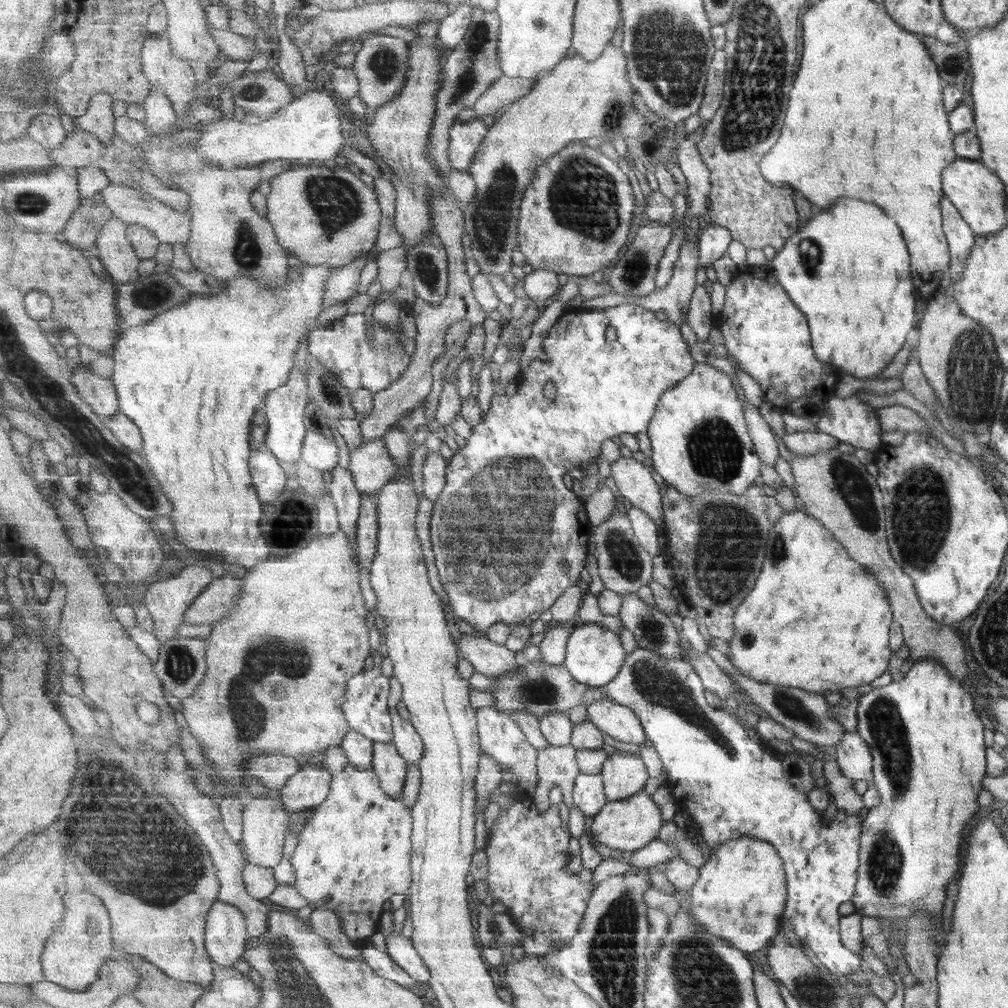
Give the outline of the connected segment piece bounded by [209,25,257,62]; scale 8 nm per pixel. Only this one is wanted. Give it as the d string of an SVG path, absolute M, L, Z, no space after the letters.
M210 25L209 30L215 37L225 59L231 58L236 61L251 62L257 52L253 38L231 30L219 30L213 25Z

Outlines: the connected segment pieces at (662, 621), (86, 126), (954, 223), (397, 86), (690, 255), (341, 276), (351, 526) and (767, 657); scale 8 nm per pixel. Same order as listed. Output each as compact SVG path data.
M637 590L621 594L621 596L623 597L623 606L619 617L623 619L625 628L629 629L635 635L635 638L638 640L638 646L653 650L653 652L660 654L667 660L683 658L683 651L679 647L681 636L679 636L676 624L671 620L671 615L659 607L651 609L645 602L641 602L637 595Z
M97 94L90 100L87 112L75 118L81 129L94 134L103 144L109 145L116 135L116 119L111 94Z
M942 194L940 198L940 211L942 216L942 231L946 238L949 255L949 278L951 284L957 283L969 249L974 243L974 232L969 225L961 218L957 209L949 202L949 199Z
M376 34L368 35L362 41L362 47L355 54L353 69L360 83L359 96L369 108L377 110L401 94L408 83L411 43L403 38Z
M699 234L692 238L686 238L683 241L679 260L675 262L675 274L667 285L667 288L657 289L656 292L649 294L647 297L641 297L637 300L637 304L641 307L655 311L664 312L667 321L675 324L685 322L685 310L690 308L691 300L697 287L697 268L700 262L700 248L698 246Z
M365 253L353 263L335 268L333 273L329 274L327 287L325 287L324 308L329 308L339 302L343 303L357 295L361 272L367 263L367 253Z
M337 465L332 471L332 481L329 485L330 493L334 498L339 513L341 531L345 531L350 540L350 545L354 548L353 560L359 566L358 540L358 520L362 505L362 494L357 488L352 472Z
M797 506L789 512L783 512L777 522L769 529L767 540L767 560L765 572L757 580L757 588L749 594L749 600L737 607L735 616L736 635L729 642L730 651L727 654L731 662L749 678L759 682L778 684L779 686L792 686L813 694L822 695L825 690L840 691L842 688L855 688L869 684L883 672L886 672L887 660L892 654L888 647L888 626L892 621L892 614L888 605L888 598L884 588L860 564L849 558L849 555L832 537L818 520L808 514L805 515Z

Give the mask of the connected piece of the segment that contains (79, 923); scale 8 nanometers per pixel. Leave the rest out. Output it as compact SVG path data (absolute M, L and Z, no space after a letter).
M73 892L65 896L65 906L69 912L65 912L61 928L49 938L49 944L45 946L45 976L69 990L85 992L95 980L99 980L101 968L113 954L112 918L109 918L109 911L101 898L93 896L91 892Z

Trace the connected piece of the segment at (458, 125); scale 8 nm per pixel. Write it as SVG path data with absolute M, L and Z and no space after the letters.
M457 118L450 130L449 147L449 156L455 169L468 172L489 129L481 118L471 118L465 123Z

